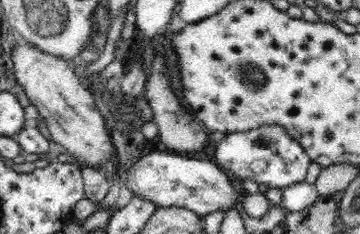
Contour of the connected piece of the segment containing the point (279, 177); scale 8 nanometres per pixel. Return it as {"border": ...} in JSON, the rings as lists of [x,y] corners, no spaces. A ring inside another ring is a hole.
{"border":[[[259,126],[247,132],[225,134],[223,140],[213,148],[213,154],[213,162],[225,168],[233,178],[255,180],[259,186],[265,184],[279,190],[305,182],[307,170],[311,166],[305,148],[301,148],[301,144],[297,144],[283,126]]]}

